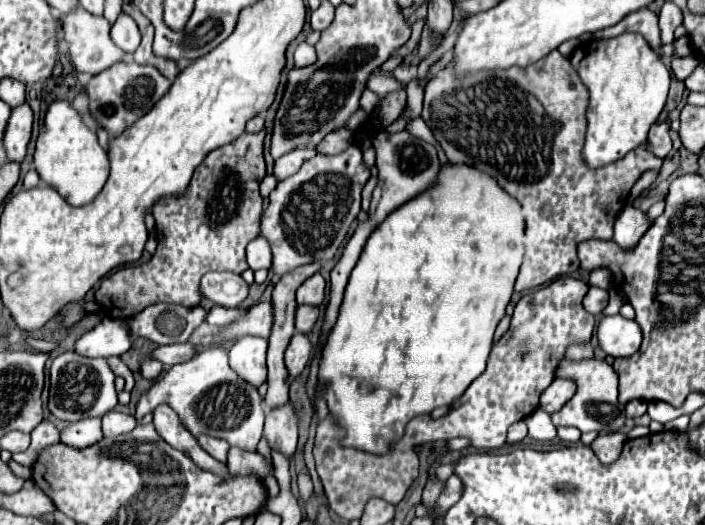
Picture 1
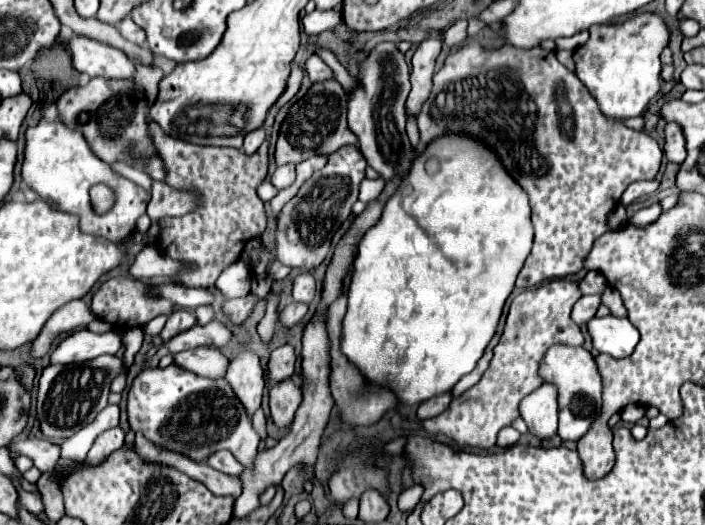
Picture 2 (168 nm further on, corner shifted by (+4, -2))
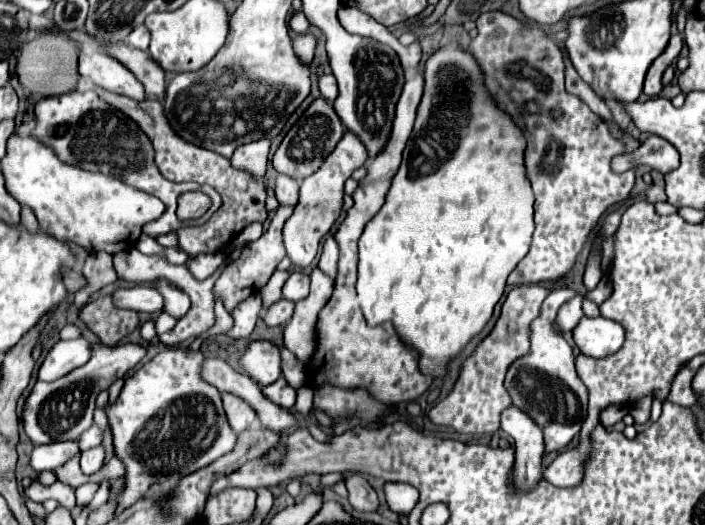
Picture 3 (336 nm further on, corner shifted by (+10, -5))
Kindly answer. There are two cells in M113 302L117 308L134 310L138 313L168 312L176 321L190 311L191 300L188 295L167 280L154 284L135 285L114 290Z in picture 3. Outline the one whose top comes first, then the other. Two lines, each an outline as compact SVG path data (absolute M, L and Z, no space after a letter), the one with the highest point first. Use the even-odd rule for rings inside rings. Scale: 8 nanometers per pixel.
M162 279L155 281L154 287L165 296L165 311L176 318L176 321L190 311L191 300L184 291Z
M154 284L135 285L114 290L113 302L117 308L134 310L138 313L160 313L165 311L165 296L162 296Z

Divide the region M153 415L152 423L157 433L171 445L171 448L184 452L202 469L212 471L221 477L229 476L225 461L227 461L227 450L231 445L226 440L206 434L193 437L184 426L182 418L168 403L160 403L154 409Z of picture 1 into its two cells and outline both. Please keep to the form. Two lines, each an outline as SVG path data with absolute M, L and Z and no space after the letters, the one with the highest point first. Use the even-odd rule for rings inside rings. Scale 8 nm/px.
M162 402L154 409L154 420L152 423L160 434L160 437L166 441L171 448L176 448L188 455L198 467L212 471L221 477L229 476L229 471L225 463L211 457L207 451L204 451L198 443L197 437L186 429L182 418L170 407L168 403Z
M199 434L197 436L198 443L200 447L207 451L211 457L217 459L218 461L225 463L227 461L227 450L230 446L226 440L218 439L206 434Z

